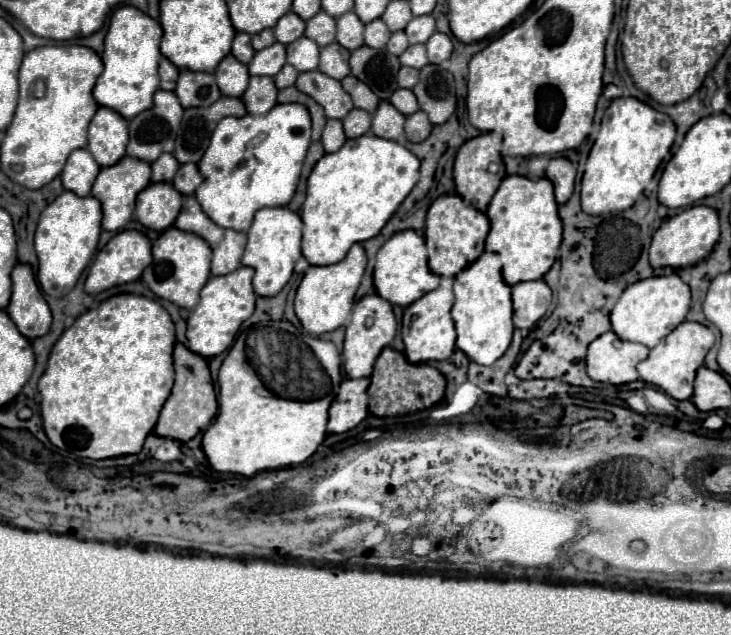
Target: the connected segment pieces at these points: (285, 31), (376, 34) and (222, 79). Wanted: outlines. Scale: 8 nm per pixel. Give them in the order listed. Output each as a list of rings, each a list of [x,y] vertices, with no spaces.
[[[288,11],[284,17],[278,19],[278,23],[274,27],[274,35],[276,35],[276,41],[288,45],[288,43],[296,41],[298,37],[302,37],[304,29],[306,29],[304,19],[300,19],[294,11]]]
[[[374,19],[366,25],[366,31],[364,31],[364,43],[368,47],[374,47],[374,49],[382,49],[390,39],[390,29],[386,27],[386,23],[382,19]]]
[[[226,55],[218,63],[214,75],[216,75],[216,83],[222,95],[232,95],[232,97],[240,97],[246,91],[248,79],[250,79],[248,67],[240,63],[234,55]]]

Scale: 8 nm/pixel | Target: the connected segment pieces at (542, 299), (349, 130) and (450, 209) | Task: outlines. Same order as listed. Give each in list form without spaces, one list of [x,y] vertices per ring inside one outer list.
[[[544,279],[532,283],[516,283],[512,287],[514,301],[514,325],[520,329],[530,329],[546,313],[552,301],[552,291]]]
[[[352,109],[352,111],[342,119],[346,137],[348,137],[348,139],[354,139],[354,137],[360,137],[360,135],[368,133],[368,131],[370,131],[370,121],[372,121],[372,117],[370,117],[368,111],[364,111],[364,109]]]
[[[440,195],[428,209],[428,217],[426,217],[426,227],[424,227],[424,239],[426,239],[426,247],[428,247],[428,265],[434,273],[442,275],[442,277],[454,277],[458,275],[464,267],[468,267],[472,261],[476,261],[482,253],[484,253],[484,239],[488,235],[488,217],[478,211],[472,205],[466,205],[462,201],[460,195]]]

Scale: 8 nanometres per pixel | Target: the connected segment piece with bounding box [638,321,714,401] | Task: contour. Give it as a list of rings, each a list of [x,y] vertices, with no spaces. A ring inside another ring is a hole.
[[[684,321],[670,335],[666,335],[654,349],[650,349],[650,355],[644,361],[638,363],[640,379],[648,385],[660,387],[672,399],[678,399],[678,401],[690,399],[694,393],[692,383],[696,377],[696,371],[704,363],[704,357],[712,345],[714,345],[714,333],[706,325]]]

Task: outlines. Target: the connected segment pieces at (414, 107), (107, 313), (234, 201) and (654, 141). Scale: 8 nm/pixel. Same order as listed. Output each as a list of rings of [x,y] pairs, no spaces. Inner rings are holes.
[[[396,89],[390,97],[390,103],[402,113],[402,115],[412,115],[416,113],[420,107],[418,107],[418,99],[416,95],[410,91],[410,89]]]
[[[120,293],[80,315],[54,343],[46,371],[38,381],[44,431],[48,423],[46,435],[52,445],[88,459],[138,453],[144,439],[152,433],[158,413],[174,385],[174,343],[174,323],[170,315],[160,303],[142,295]]]
[[[278,103],[266,115],[224,117],[216,125],[210,145],[198,163],[204,175],[204,183],[196,189],[198,203],[216,225],[248,231],[258,209],[290,203],[308,145],[310,115],[300,103]]]
[[[618,97],[604,113],[598,139],[582,177],[582,209],[588,215],[624,211],[634,205],[661,163],[667,163],[676,137],[674,121],[636,97]]]

